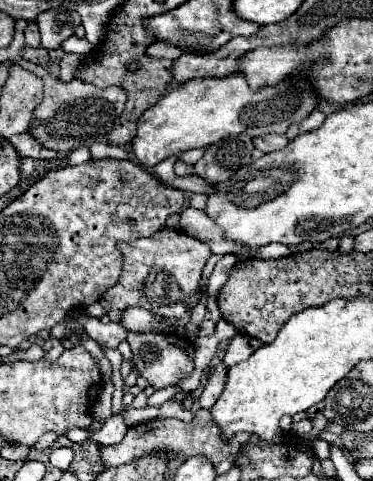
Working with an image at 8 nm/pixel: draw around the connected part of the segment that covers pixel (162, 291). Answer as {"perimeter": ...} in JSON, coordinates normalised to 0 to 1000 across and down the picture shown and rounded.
{"perimeter":[[[442,472],[426,489],[367,497],[357,505],[330,501],[314,514],[330,530],[330,563],[324,580],[265,622],[282,647],[378,638],[421,659],[480,663],[534,626],[539,559],[566,534],[566,518],[550,505],[512,497],[491,480]]]}

